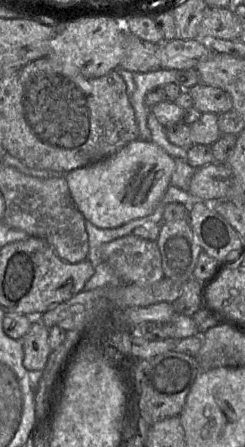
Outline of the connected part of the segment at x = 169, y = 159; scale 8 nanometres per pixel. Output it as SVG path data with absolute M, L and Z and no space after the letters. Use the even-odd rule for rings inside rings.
M140 138L128 143L113 155L94 164L65 173L71 197L87 221L100 228L116 228L150 215L171 185L175 159L153 141Z

